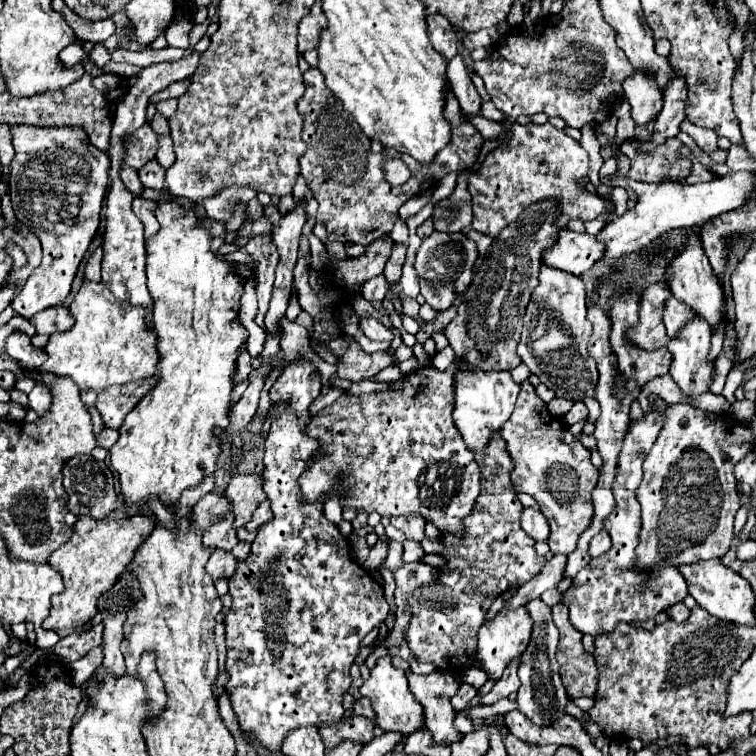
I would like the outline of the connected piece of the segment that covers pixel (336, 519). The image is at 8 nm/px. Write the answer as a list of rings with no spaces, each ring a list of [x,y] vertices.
[[[336,496],[336,498],[330,498],[326,504],[324,504],[324,514],[326,514],[326,518],[330,520],[330,522],[334,522],[334,524],[340,524],[340,520],[342,520],[342,504],[340,504],[342,500]]]

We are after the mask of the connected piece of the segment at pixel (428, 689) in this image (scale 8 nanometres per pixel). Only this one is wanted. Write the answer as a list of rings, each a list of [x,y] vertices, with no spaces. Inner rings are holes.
[[[435,670],[426,676],[406,672],[410,690],[414,698],[424,706],[426,730],[436,742],[454,744],[464,738],[462,732],[454,728],[456,710],[450,704],[450,696],[458,690],[461,679],[458,673],[447,670]]]

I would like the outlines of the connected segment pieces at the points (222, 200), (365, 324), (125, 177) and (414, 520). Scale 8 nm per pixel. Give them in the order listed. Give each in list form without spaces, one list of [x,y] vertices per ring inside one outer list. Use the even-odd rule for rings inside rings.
[[[226,186],[217,195],[206,198],[202,204],[206,208],[206,214],[214,220],[220,220],[220,222],[228,222],[234,208],[236,208],[236,202],[242,198],[244,202],[252,200],[258,192],[252,190],[250,186]]]
[[[362,318],[360,320],[360,328],[364,330],[364,334],[370,338],[370,340],[388,340],[388,342],[392,342],[392,338],[394,338],[394,334],[384,326],[384,324],[380,324],[376,318]]]
[[[122,164],[122,166],[120,166],[120,180],[124,182],[124,186],[126,186],[134,196],[138,196],[138,194],[140,194],[142,184],[140,184],[138,174],[136,174],[136,170],[134,170],[134,168],[130,168],[130,166]]]
[[[408,514],[408,516],[394,516],[390,518],[390,524],[404,530],[404,534],[408,536],[408,540],[416,540],[422,542],[424,540],[424,516],[420,514]]]

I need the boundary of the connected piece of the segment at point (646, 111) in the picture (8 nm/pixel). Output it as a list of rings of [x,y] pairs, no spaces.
[[[634,74],[634,78],[626,78],[624,96],[632,106],[632,118],[636,126],[646,126],[656,120],[662,110],[662,94],[650,86],[646,74]]]

